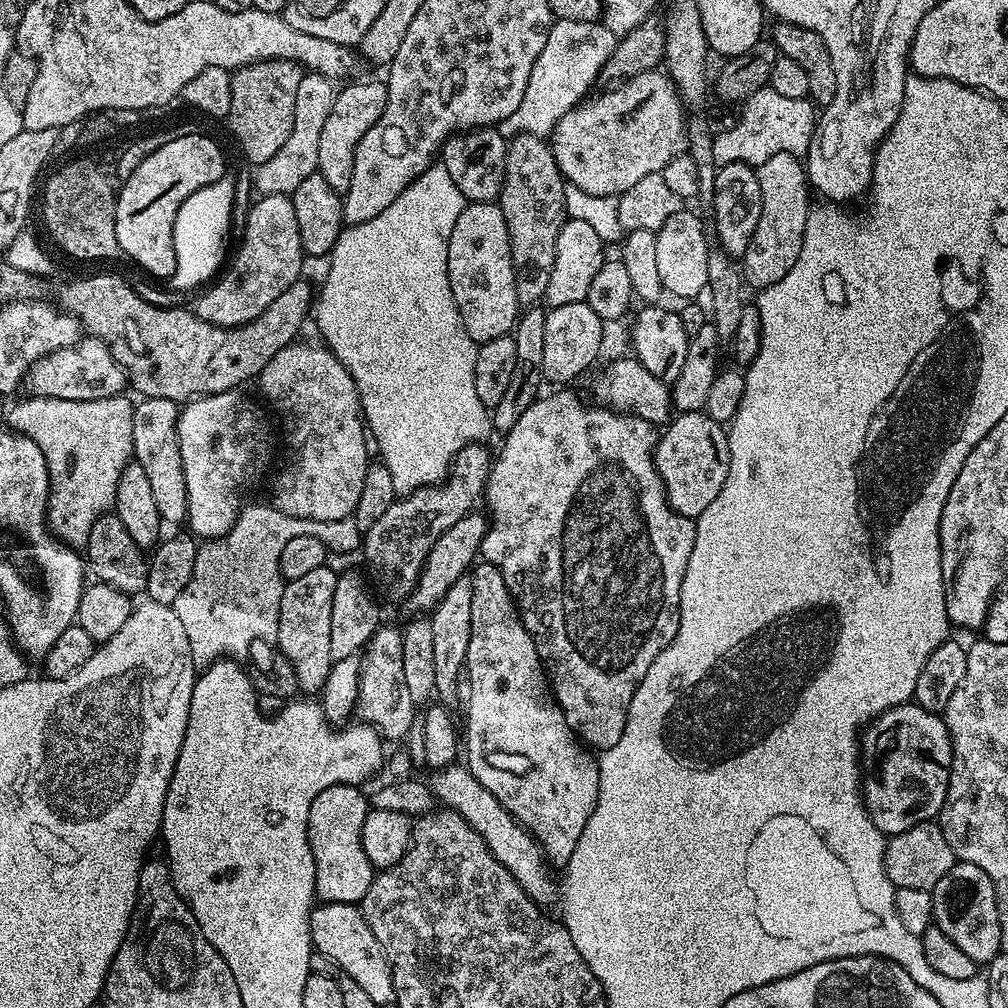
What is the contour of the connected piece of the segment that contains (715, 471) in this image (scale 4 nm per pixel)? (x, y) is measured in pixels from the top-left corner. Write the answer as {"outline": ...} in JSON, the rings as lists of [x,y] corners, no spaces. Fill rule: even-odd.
{"outline":[[[707,411],[681,412],[659,433],[656,469],[668,495],[668,505],[678,514],[697,517],[718,498],[730,470],[730,446],[725,425]]]}

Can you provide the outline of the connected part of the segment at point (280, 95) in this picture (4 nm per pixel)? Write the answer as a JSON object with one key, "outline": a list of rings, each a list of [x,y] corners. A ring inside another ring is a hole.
{"outline":[[[258,60],[232,72],[228,128],[240,143],[244,156],[252,166],[274,158],[282,150],[294,126],[294,98],[298,98],[298,82],[305,69],[294,60]]]}

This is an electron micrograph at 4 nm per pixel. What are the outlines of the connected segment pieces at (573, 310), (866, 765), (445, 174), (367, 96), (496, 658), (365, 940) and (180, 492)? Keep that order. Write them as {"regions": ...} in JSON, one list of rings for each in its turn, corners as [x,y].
{"regions":[[[[587,302],[583,304],[571,304],[570,306],[558,306],[551,309],[545,318],[546,334],[542,338],[542,366],[540,371],[543,379],[548,380],[552,386],[568,386],[571,380],[576,380],[596,359],[600,356],[600,347],[604,344],[604,328],[605,321],[598,318],[598,314],[594,314],[594,310],[590,310]]],[[[915,702],[887,708],[863,729],[860,738],[862,761],[862,795],[868,817],[885,837],[891,838],[940,815],[948,793],[948,779],[952,769],[952,736],[937,713],[928,712]]],[[[433,162],[425,172],[410,185],[382,214],[374,214],[361,224],[345,227],[327,261],[328,273],[324,276],[324,285],[318,288],[318,295],[314,300],[314,320],[320,331],[319,339],[346,366],[348,373],[354,378],[356,389],[360,392],[360,411],[364,413],[367,431],[374,441],[374,448],[380,451],[379,459],[390,470],[390,478],[394,478],[394,490],[398,494],[418,491],[428,485],[438,485],[449,473],[449,468],[455,456],[467,444],[487,441],[490,433],[490,412],[478,398],[478,390],[474,390],[474,362],[476,361],[476,341],[466,334],[466,326],[462,326],[462,318],[458,314],[458,306],[454,302],[454,294],[450,290],[448,277],[448,239],[454,230],[454,222],[458,222],[458,214],[466,206],[462,190],[454,186],[454,178],[450,178],[450,170],[446,170],[443,163]]],[[[383,79],[364,80],[361,84],[345,83],[337,91],[334,106],[330,106],[330,115],[322,126],[322,134],[318,141],[318,171],[326,182],[336,191],[343,194],[350,186],[350,174],[354,174],[354,150],[358,150],[358,142],[362,142],[362,134],[370,130],[382,118],[382,110],[386,110],[388,86]]],[[[480,562],[471,569],[474,598],[470,613],[470,650],[466,671],[470,674],[468,704],[468,736],[466,732],[466,766],[502,802],[502,806],[530,835],[540,843],[545,857],[553,865],[567,865],[590,814],[598,802],[600,765],[597,757],[578,739],[566,722],[548,682],[540,655],[520,620],[506,578],[493,564]]],[[[321,903],[313,907],[310,934],[313,949],[330,958],[330,962],[334,962],[342,970],[346,970],[346,974],[350,974],[350,978],[354,978],[354,982],[362,986],[363,992],[374,998],[374,1002],[388,1006],[395,1001],[392,967],[378,938],[374,938],[374,930],[370,930],[366,918],[360,913],[357,905]]],[[[144,396],[141,404],[132,410],[132,451],[135,463],[146,470],[146,479],[154,494],[154,503],[165,525],[185,523],[188,514],[186,474],[182,470],[182,454],[178,446],[176,423],[180,417],[181,405],[170,398]]]]}

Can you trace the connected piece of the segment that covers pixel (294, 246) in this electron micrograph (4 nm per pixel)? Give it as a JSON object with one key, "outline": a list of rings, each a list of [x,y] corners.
{"outline":[[[260,196],[257,201],[248,212],[244,241],[236,252],[236,261],[232,265],[229,263],[219,273],[215,283],[199,293],[201,296],[194,305],[198,318],[218,328],[233,328],[258,318],[258,314],[262,314],[262,310],[266,310],[266,306],[270,306],[270,302],[274,302],[282,290],[301,279],[300,267],[306,263],[298,234],[298,218],[294,218],[291,199],[288,196]]]}

